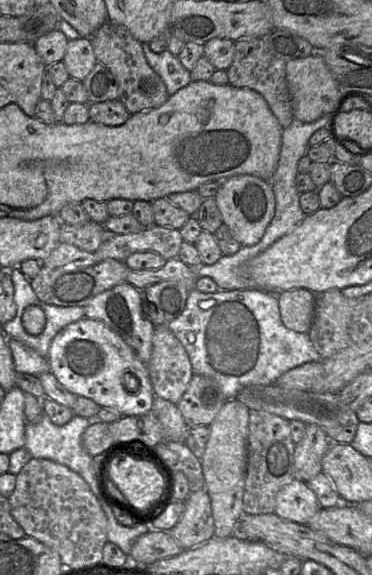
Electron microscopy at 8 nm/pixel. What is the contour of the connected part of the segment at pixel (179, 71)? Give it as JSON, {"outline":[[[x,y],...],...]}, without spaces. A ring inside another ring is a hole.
{"outline":[[[142,43],[142,48],[147,62],[166,85],[169,96],[192,81],[190,71],[169,50],[155,53],[150,49],[149,43]]]}

